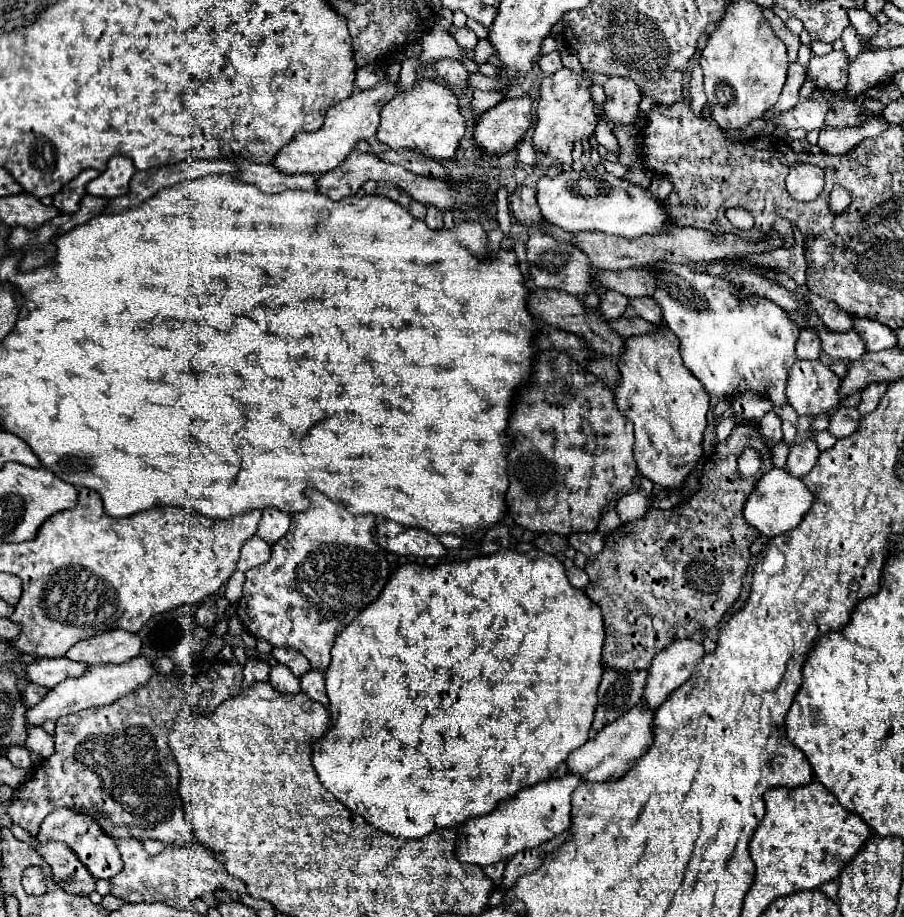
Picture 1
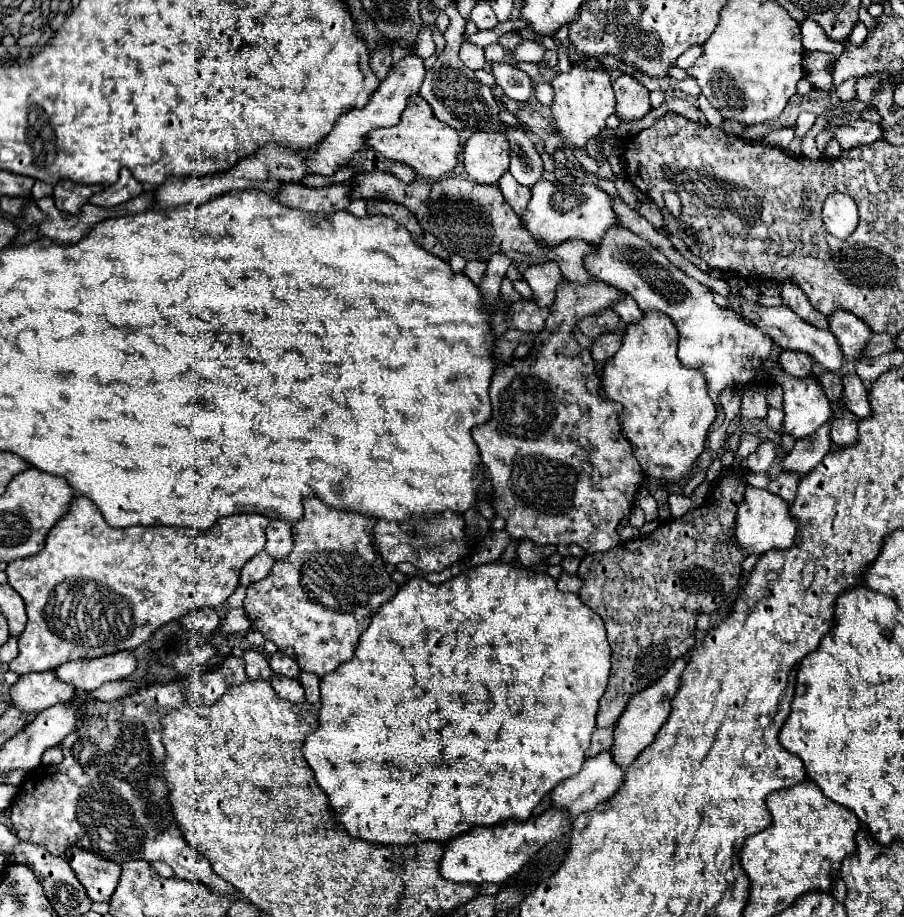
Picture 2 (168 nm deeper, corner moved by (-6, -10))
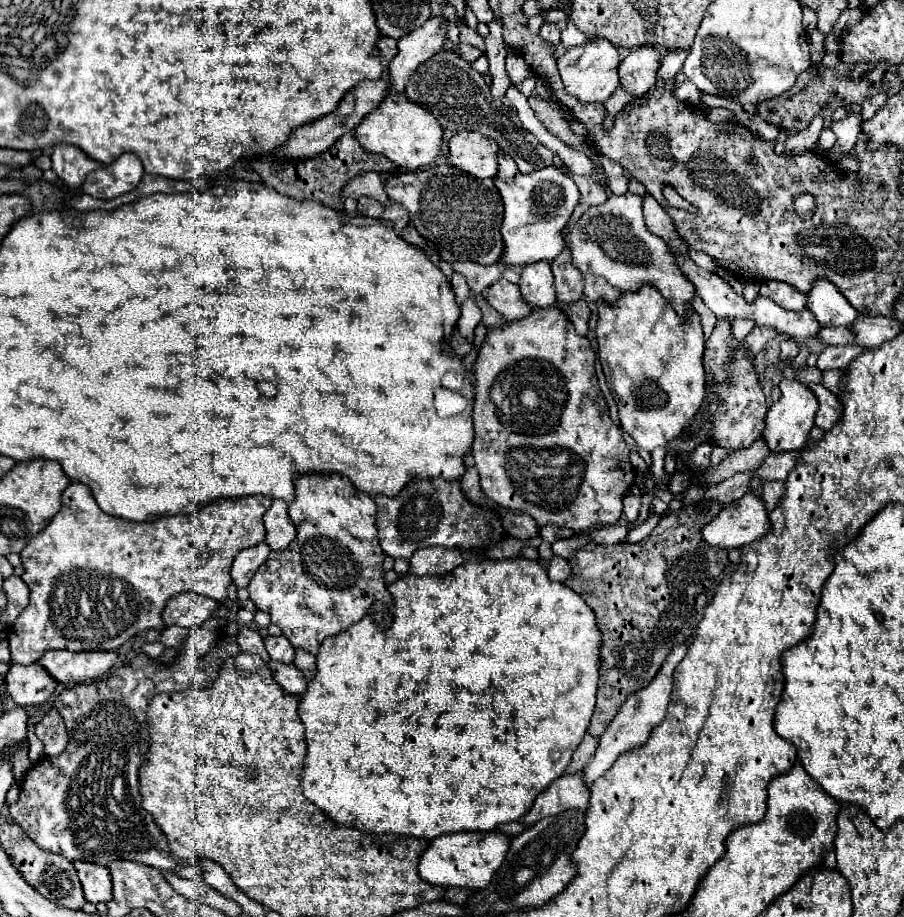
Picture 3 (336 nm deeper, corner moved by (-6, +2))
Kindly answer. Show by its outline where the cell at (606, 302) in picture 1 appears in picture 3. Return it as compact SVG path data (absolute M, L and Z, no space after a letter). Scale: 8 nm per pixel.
M582 299L574 305L562 305L562 309L568 313L570 321L574 323L574 329L578 335L586 335L586 329L588 329L588 321L590 321L590 307L588 303Z

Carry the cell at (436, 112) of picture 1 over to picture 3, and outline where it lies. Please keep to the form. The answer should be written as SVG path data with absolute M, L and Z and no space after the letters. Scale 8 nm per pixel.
M404 93L388 95L356 129L356 139L366 151L378 153L400 165L404 171L416 171L430 165L442 153L444 129L426 107L410 101Z

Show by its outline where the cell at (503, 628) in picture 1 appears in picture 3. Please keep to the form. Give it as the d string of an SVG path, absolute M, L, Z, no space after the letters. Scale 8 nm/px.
M514 557L514 559L482 559L482 561L466 561L462 565L458 565L456 569L452 569L446 575L404 575L400 579L396 579L392 585L388 585L388 591L392 595L390 603L384 601L374 601L374 607L370 609L370 613L364 615L362 621L358 621L356 625L348 627L346 633L342 633L340 637L332 637L328 639L324 645L320 645L320 653L316 655L316 663L318 663L318 671L316 677L312 679L312 683L308 685L306 693L302 695L300 707L298 707L298 715L306 727L304 735L306 735L306 745L308 745L308 755L304 759L304 773L302 773L302 793L314 801L324 813L328 813L338 825L346 825L364 833L394 833L394 835L402 835L402 837L422 837L422 839L436 839L440 835L446 833L458 833L458 831L492 831L496 829L496 825L504 825L510 821L520 821L530 809L534 799L560 775L564 775L564 769L568 767L568 763L572 761L572 753L576 751L576 747L580 745L588 725L590 725L590 717L594 713L594 705L596 705L596 691L598 691L598 679L600 679L600 649L602 649L602 631L596 623L596 617L592 613L592 609L586 605L586 601L572 591L568 585L564 583L556 583L550 581L546 569L538 563L538 561L530 561L524 557Z

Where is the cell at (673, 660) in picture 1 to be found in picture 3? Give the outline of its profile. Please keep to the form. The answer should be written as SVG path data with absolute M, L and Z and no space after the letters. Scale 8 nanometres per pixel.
M680 645L680 647L672 649L672 653L666 657L664 665L660 667L658 675L652 679L652 683L646 685L644 689L628 695L626 703L620 707L620 711L618 711L618 715L614 717L614 721L612 721L612 723L608 725L608 729L602 733L600 745L598 745L594 757L592 757L592 759L588 761L588 765L584 767L584 775L586 775L586 783L588 783L588 785L594 783L598 777L602 777L602 775L610 769L610 765L614 765L614 761L616 761L620 755L624 755L624 753L628 753L628 751L644 745L644 741L648 741L652 729L664 721L664 717L666 717L666 707L668 707L668 701L670 701L672 673L674 673L676 665L684 659L684 655L686 655L686 645Z

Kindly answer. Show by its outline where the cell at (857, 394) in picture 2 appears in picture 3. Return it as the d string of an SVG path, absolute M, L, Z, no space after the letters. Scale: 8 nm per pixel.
M842 369L824 371L822 385L828 387L832 393L842 393L844 391L844 377L846 377L846 371L842 371Z

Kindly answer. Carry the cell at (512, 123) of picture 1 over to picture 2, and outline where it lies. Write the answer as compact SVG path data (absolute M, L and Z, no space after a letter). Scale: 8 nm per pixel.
M474 133L464 145L464 169L480 185L496 185L508 171L510 145L502 133Z

